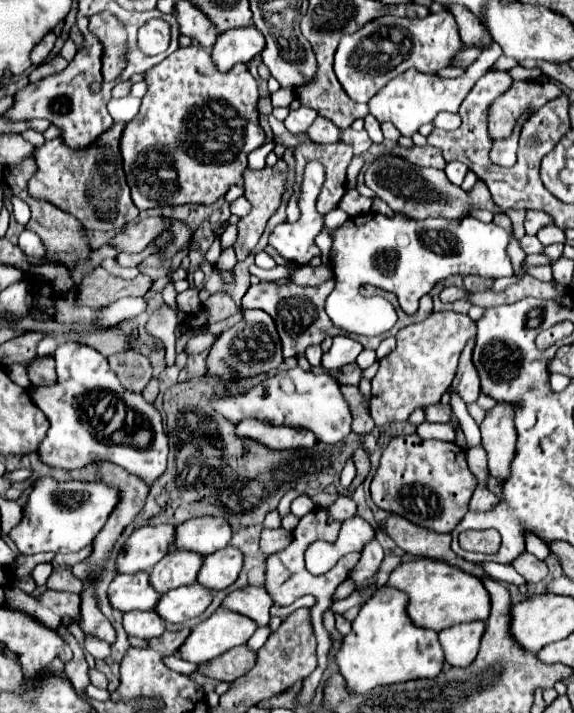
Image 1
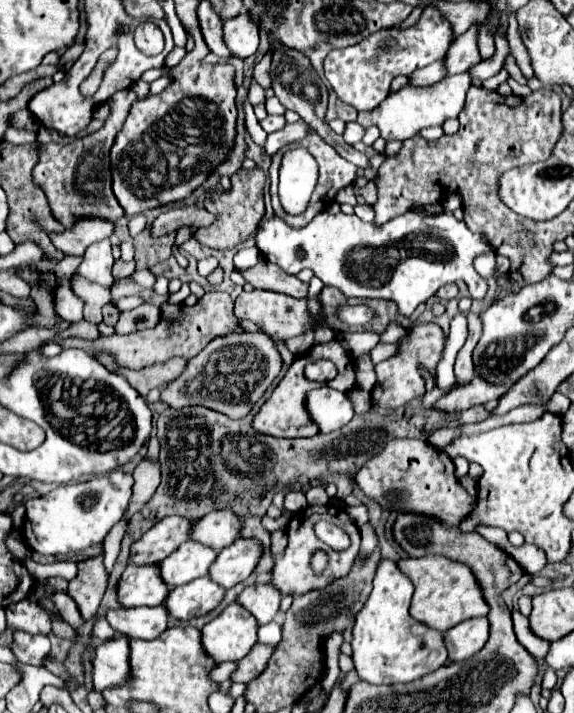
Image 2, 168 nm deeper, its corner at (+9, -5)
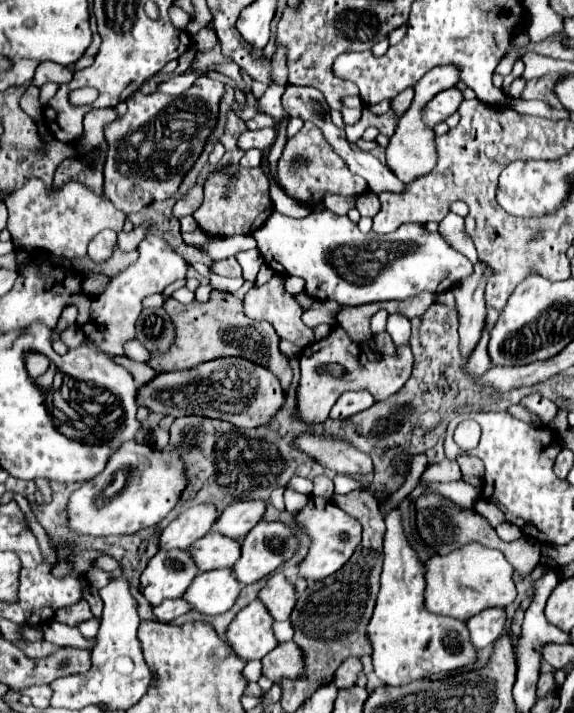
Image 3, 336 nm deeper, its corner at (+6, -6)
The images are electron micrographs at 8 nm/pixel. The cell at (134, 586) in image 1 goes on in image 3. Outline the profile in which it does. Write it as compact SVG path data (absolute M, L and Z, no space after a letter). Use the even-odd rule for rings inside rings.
M161 549L141 575L141 591L151 605L159 605L163 599L183 597L197 573L199 569L187 549Z

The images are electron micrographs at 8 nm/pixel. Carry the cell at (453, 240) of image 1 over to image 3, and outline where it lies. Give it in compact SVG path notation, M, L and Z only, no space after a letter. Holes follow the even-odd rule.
M329 209L321 213L311 213L305 219L291 219L281 213L273 213L269 221L257 233L257 249L261 251L265 263L285 275L295 275L305 279L305 293L319 301L337 301L341 305L365 305L371 301L389 301L389 299L407 299L421 291L443 293L455 285L455 281L473 273L473 263L457 253L439 233L429 233L421 225L401 225L389 235L363 235L359 227L347 215L335 215Z

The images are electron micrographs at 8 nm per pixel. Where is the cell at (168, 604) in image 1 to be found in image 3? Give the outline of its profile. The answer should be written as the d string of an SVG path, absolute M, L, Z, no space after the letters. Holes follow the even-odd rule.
M213 569L209 573L199 573L183 597L193 609L205 615L219 615L231 609L241 589L243 585L233 577L231 569Z

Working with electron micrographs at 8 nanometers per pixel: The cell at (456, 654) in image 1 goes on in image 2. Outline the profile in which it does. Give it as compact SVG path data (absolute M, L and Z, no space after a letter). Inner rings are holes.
M470 618L462 624L444 632L446 650L450 662L460 662L472 658L488 640L488 620L486 618Z

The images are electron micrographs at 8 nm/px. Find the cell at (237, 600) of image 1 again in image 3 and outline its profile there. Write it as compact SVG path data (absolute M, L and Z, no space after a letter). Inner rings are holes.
M279 571L269 579L267 587L261 589L259 599L265 603L265 607L269 609L275 621L285 621L289 619L295 607L297 593L295 593L295 587L289 583L289 579Z

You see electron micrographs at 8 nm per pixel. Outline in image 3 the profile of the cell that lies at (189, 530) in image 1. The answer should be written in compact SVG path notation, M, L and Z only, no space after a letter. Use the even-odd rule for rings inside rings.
M237 501L221 513L213 525L213 531L233 539L243 539L263 519L265 507L265 501Z

